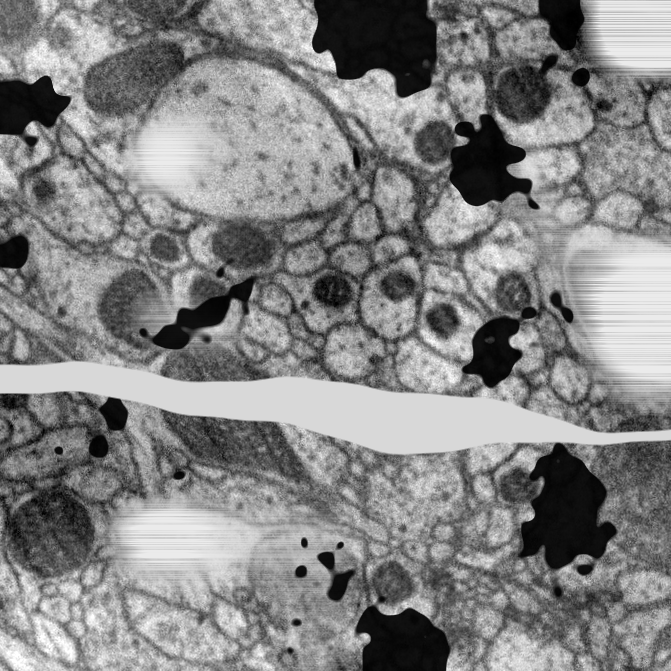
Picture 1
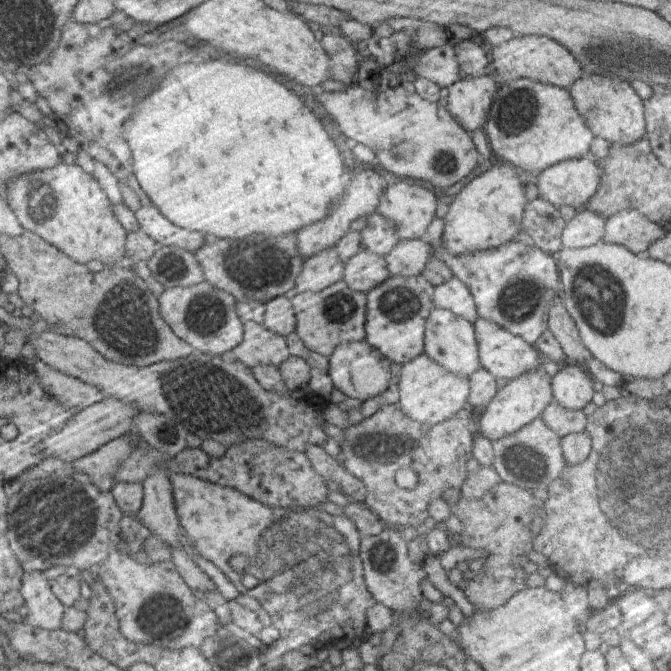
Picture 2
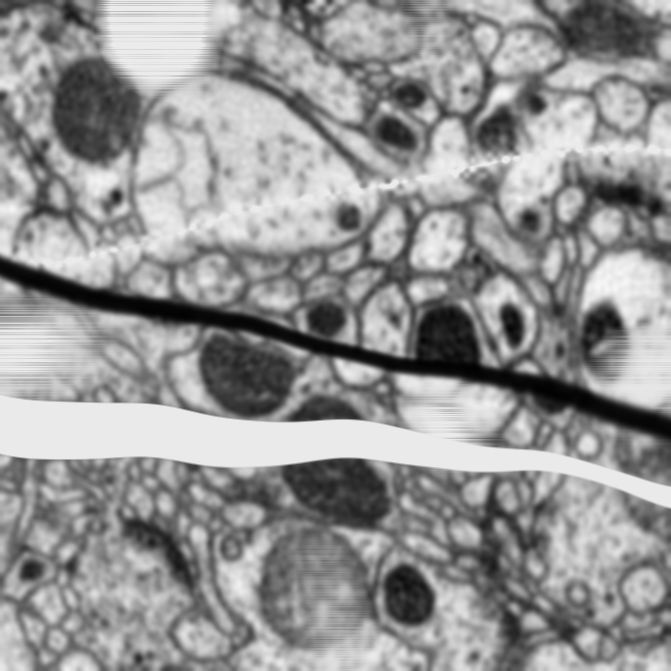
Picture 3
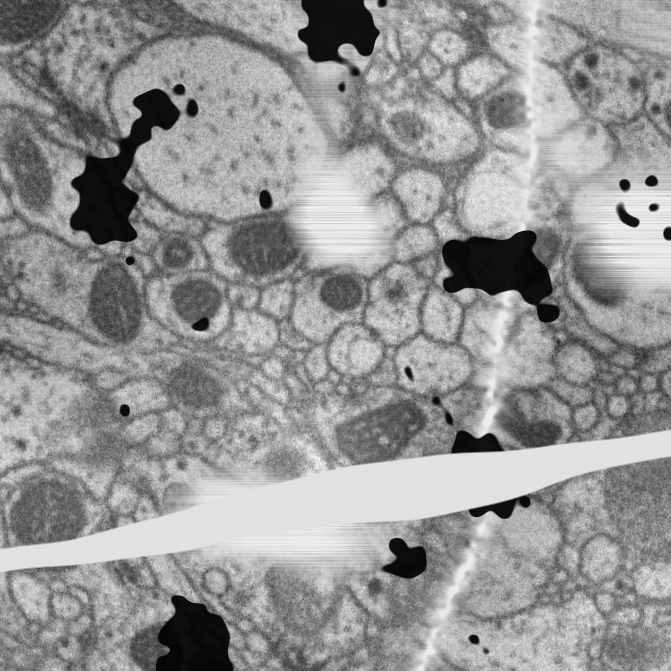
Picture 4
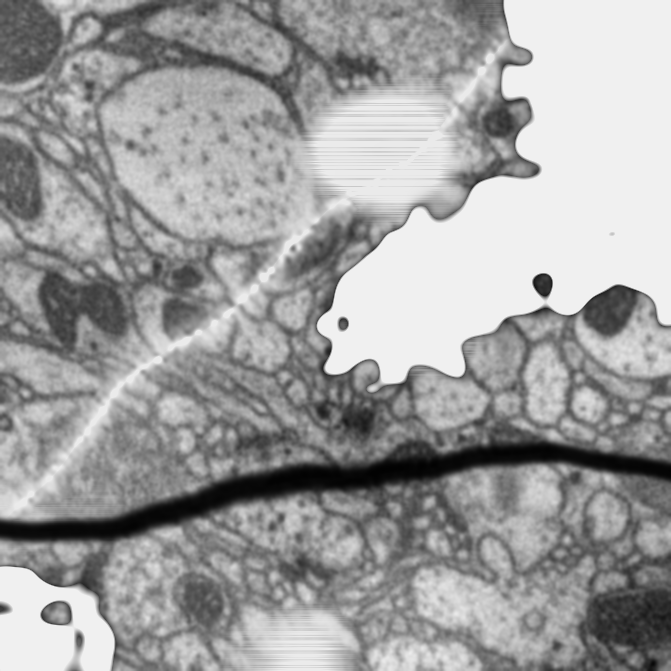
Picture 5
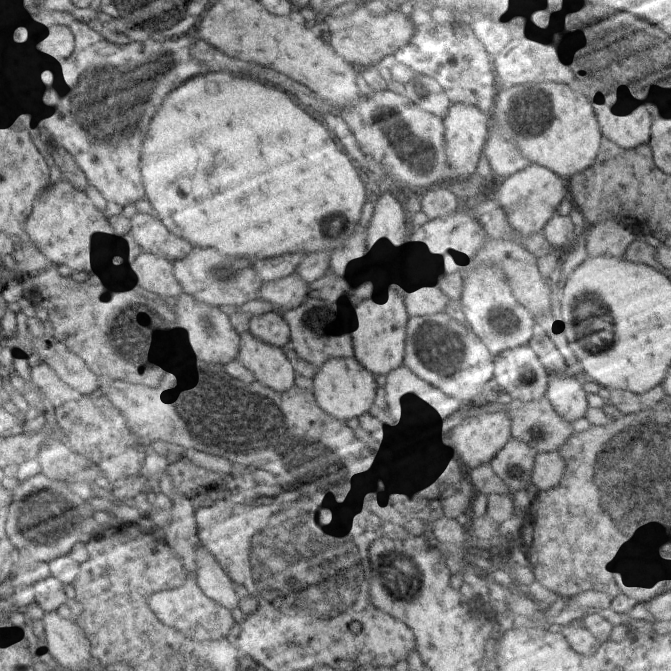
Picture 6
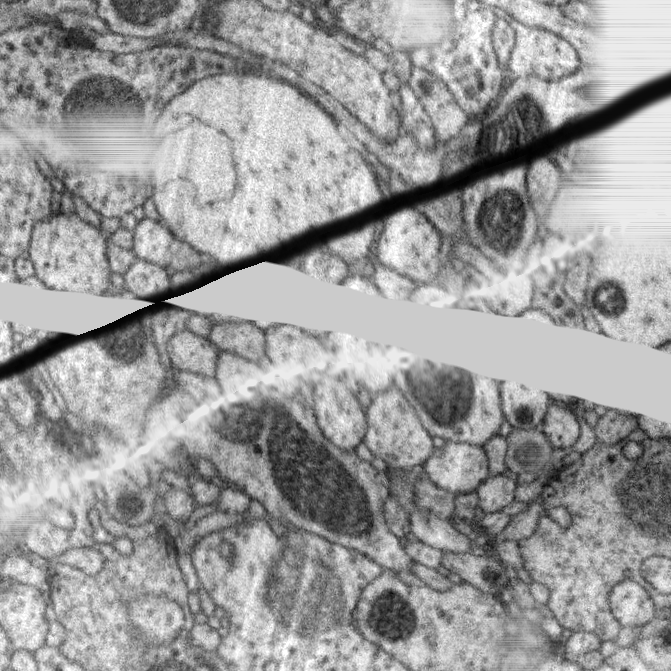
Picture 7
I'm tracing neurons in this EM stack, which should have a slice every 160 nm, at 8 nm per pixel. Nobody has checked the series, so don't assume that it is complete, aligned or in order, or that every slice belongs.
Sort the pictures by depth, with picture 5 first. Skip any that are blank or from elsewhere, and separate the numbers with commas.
5, 4, 2, 1, 6, 3, 7

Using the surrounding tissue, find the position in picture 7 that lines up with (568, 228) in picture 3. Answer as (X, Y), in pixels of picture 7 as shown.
(542, 213)

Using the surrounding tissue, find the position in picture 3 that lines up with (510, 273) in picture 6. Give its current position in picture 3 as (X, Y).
(521, 252)

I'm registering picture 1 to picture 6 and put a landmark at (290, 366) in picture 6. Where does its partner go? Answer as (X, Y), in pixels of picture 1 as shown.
(292, 342)

